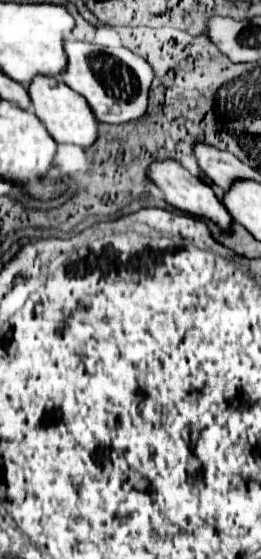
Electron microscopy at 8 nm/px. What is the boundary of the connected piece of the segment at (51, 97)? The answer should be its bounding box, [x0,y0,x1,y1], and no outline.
[28,77,98,149]

